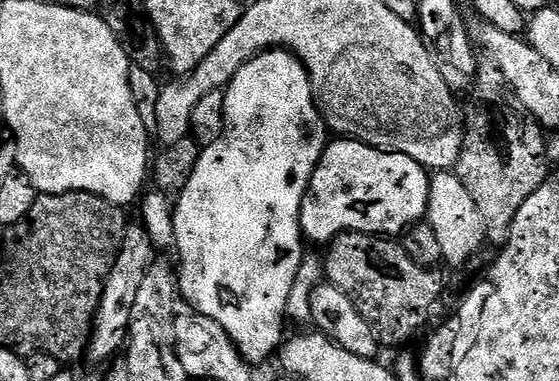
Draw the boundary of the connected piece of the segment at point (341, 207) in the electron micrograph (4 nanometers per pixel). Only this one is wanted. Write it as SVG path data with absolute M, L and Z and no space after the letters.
M337 137L326 146L305 191L301 206L301 233L306 240L328 245L345 231L397 237L429 213L430 172L402 151L387 151Z

